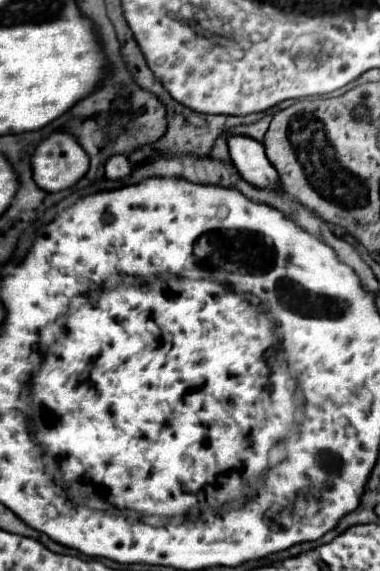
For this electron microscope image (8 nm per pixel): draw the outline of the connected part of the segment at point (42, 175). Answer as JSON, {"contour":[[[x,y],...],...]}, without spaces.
{"contour":[[[53,132],[43,140],[33,158],[33,180],[45,192],[61,192],[75,186],[89,172],[89,156],[71,134]]]}

